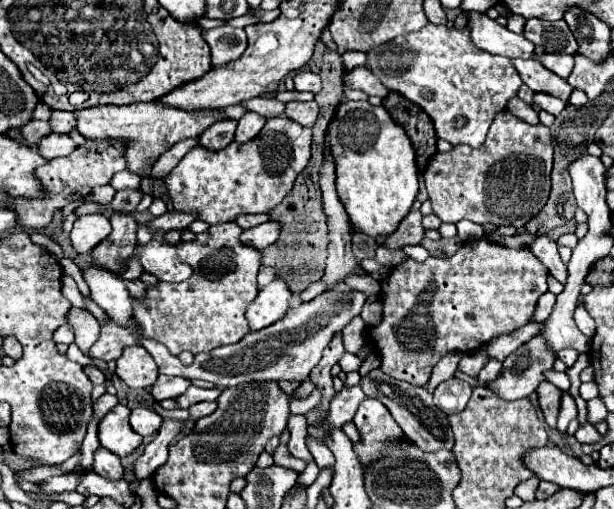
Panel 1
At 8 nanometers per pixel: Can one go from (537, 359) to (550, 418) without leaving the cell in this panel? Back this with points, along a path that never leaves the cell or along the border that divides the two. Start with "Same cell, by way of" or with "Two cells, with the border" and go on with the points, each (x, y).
Two cells, with the border (536, 391), (536, 388), (538, 388), (538, 386), (541, 383), (548, 381)

